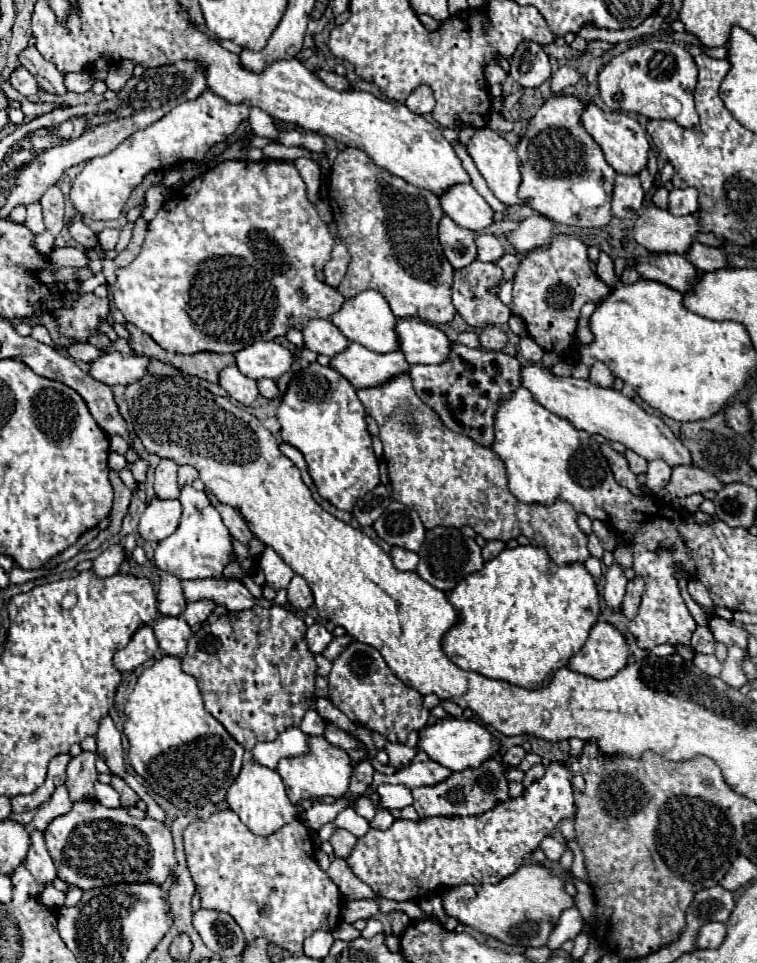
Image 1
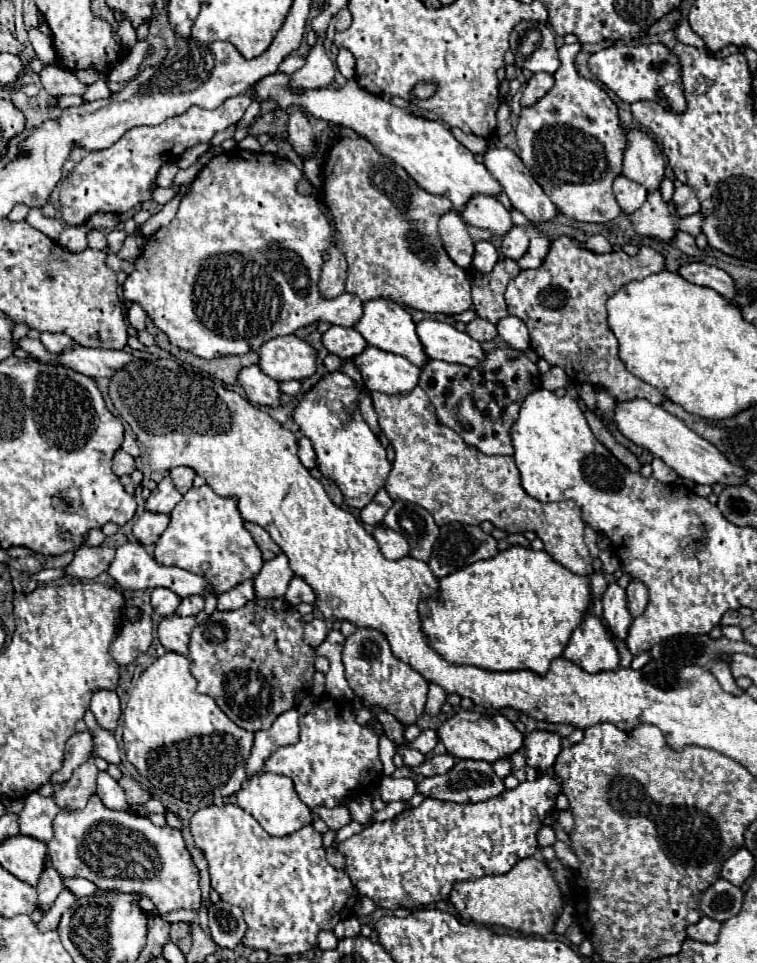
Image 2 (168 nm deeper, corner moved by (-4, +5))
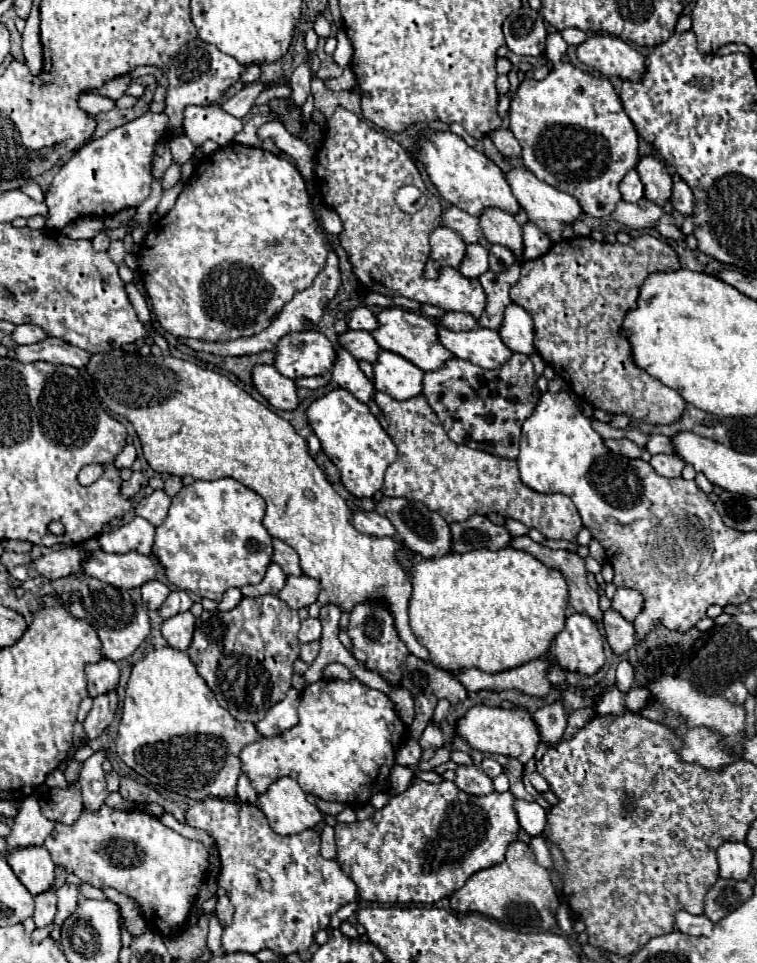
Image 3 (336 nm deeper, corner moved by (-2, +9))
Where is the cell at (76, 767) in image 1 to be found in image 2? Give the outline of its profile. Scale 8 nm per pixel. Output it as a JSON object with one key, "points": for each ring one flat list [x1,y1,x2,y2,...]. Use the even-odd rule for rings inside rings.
{"points":[[89,757,81,767,77,767,67,783,55,791,53,799,59,807,67,809,83,809,89,801,89,797,95,793,95,779,97,779,97,767,95,759]]}

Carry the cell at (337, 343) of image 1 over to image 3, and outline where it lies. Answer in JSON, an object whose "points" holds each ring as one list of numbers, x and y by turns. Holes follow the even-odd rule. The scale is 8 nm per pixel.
{"points":[[347,331,345,335,339,337,339,343,345,349,349,349,349,353,357,361,367,361,371,365,373,365,373,361,377,361,377,353,381,351,381,347,373,339,373,335,367,331]]}

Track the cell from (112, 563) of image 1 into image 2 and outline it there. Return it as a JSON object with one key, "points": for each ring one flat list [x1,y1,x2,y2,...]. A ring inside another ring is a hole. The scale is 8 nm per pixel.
{"points":[[99,545,99,547,79,547,75,551,73,561,67,565,67,575,77,579,95,579,105,573,115,559,115,547]]}

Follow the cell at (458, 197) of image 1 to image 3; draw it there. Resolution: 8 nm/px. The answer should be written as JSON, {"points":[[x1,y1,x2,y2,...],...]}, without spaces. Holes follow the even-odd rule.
{"points":[[489,207,483,211,479,219,481,231,489,243,503,245,513,251,517,263,523,259,523,231,517,225,515,217,497,207]]}

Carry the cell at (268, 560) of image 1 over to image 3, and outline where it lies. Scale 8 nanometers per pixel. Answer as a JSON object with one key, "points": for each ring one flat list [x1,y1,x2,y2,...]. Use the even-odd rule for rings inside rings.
{"points":[[271,563,265,577,263,577,263,581,257,583,257,585,241,587,241,593,243,593,243,597,261,597,261,595,267,595,267,593,277,595,285,587,285,579,287,577,285,577,283,569,275,563]]}

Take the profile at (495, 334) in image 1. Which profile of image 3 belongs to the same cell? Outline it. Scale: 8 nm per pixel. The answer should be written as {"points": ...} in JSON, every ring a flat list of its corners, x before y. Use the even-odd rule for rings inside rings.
{"points":[[447,311,445,315,439,317,439,325,443,329,453,329,453,331,471,331,479,327,479,323,471,315,461,311]]}

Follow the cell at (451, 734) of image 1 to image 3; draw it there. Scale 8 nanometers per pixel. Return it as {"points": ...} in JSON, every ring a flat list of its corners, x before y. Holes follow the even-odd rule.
{"points":[[475,705,457,721,457,735,463,737,473,749,493,753,493,755,513,757,519,759,521,763,527,763,535,755,537,745,541,741,537,723,533,721,531,713,523,707,501,709,501,707]]}

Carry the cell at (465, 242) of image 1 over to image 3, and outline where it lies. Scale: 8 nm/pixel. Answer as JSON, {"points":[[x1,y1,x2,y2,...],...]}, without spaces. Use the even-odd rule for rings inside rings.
{"points":[[437,227,431,233,431,253,425,265,425,277,433,279,439,275,443,267,459,267,459,263,465,257,465,243,463,239,447,229,447,227]]}

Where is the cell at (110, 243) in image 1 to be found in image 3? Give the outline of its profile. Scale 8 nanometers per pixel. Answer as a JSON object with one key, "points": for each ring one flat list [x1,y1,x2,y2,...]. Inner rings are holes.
{"points":[[111,241,111,247,109,247,109,257,115,261,115,263,121,263,125,259,125,247,123,247,123,241]]}

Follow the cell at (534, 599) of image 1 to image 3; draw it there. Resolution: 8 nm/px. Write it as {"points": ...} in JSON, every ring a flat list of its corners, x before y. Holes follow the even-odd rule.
{"points":[[513,547,501,551,477,549,469,553,447,553,445,557,421,559,411,569,413,595,409,599,409,623,417,641,429,651,437,669,461,671,481,669,485,673,501,673,515,669,527,661,539,659,551,649,555,635,565,627,567,583,555,569,547,569,541,561]]}

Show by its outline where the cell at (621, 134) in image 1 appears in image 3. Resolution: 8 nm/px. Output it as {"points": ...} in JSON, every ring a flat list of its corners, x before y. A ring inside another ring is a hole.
{"points":[[643,157,635,169,645,185,645,197,663,207,671,199,673,191,673,181,665,169,665,163,657,157]]}

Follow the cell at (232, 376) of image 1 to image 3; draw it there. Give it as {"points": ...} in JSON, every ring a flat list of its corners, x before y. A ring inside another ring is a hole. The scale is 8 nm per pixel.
{"points":[[257,365,253,369,253,383,257,391,273,405,275,409,295,411,299,407,297,385,293,379,281,375,273,365]]}

